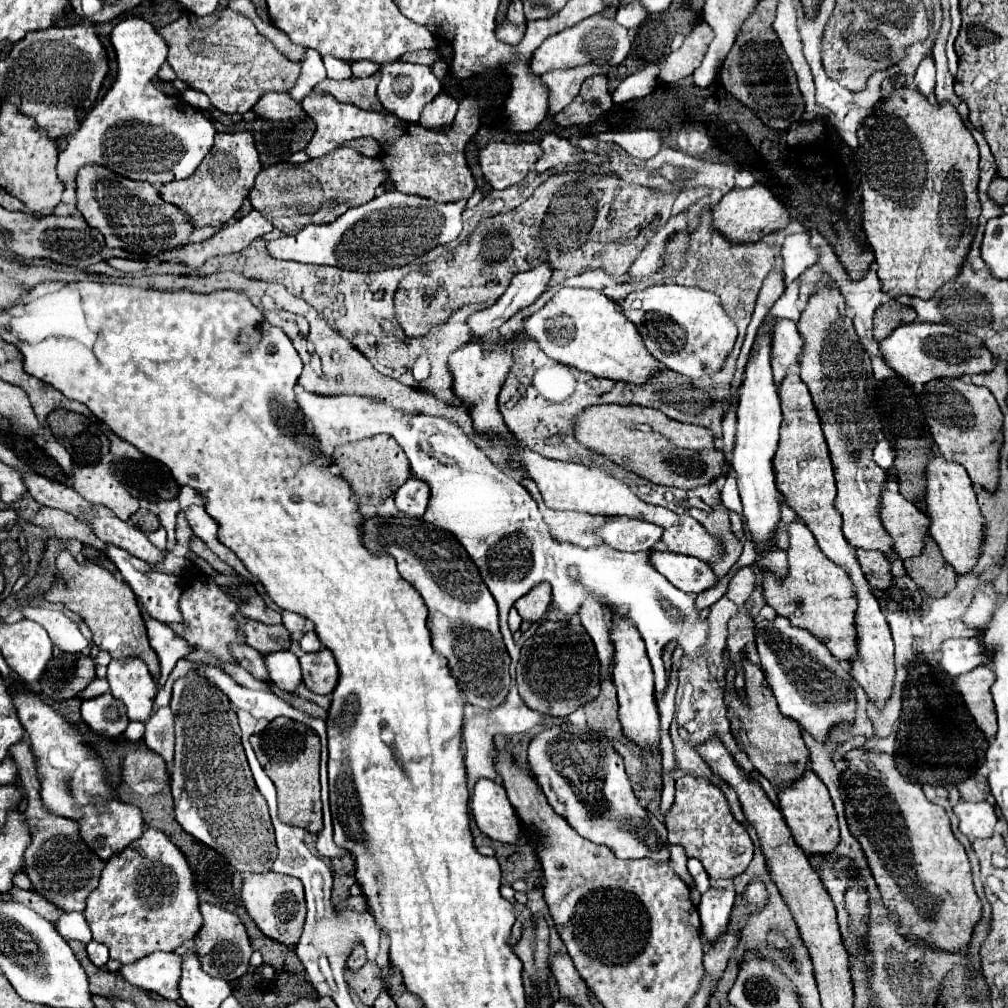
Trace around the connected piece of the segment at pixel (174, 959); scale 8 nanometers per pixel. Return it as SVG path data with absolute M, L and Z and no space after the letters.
M154 951L142 961L122 965L122 977L144 991L152 991L164 999L178 1001L178 977L182 975L182 957L176 953Z

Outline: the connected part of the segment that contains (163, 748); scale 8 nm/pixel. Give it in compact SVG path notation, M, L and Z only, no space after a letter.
M160 707L148 721L144 733L146 745L164 757L168 765L174 759L174 713L170 707Z

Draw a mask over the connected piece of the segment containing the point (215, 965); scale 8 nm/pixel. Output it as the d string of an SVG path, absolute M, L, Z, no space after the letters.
M202 903L200 911L204 917L204 925L194 939L194 953L200 955L202 969L210 977L222 977L228 981L240 979L248 971L248 961L252 955L252 947L250 947L250 939L244 923L240 921L238 915L210 903Z

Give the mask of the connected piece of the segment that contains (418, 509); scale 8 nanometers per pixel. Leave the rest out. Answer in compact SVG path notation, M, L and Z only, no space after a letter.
M410 477L398 491L396 491L396 507L400 513L404 515L414 515L414 517L422 517L428 505L428 497L430 497L430 487L422 481L418 481L416 477Z

